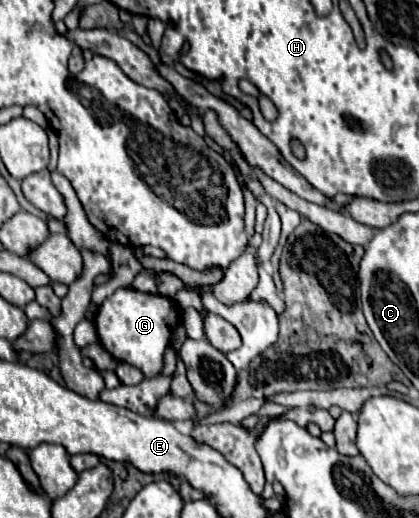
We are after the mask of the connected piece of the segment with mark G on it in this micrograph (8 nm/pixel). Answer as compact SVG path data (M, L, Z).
M118 288L112 296L108 296L98 306L96 316L94 316L94 324L96 324L96 332L98 332L98 338L100 338L100 344L114 356L114 360L126 362L126 364L142 370L142 374L146 378L162 376L164 352L172 344L172 334L180 326L180 322L182 322L182 308L180 308L180 304L176 300L172 300L168 296L162 296L162 294L138 292L134 288Z

